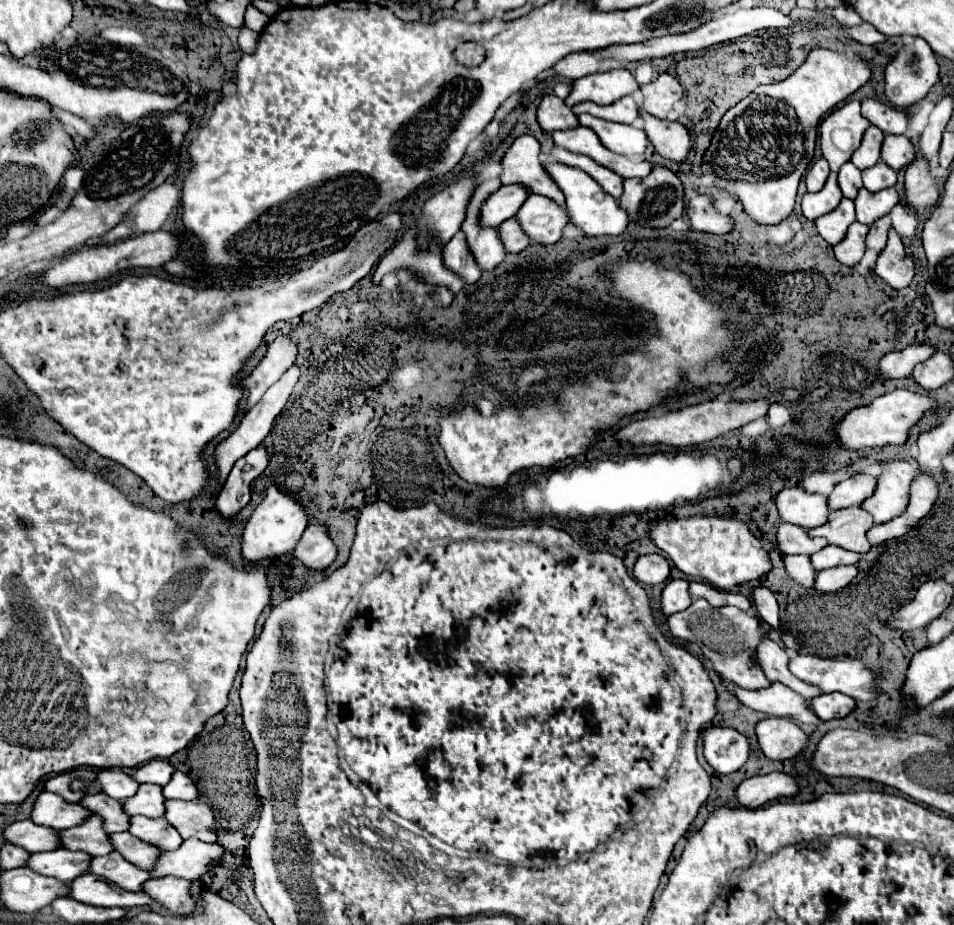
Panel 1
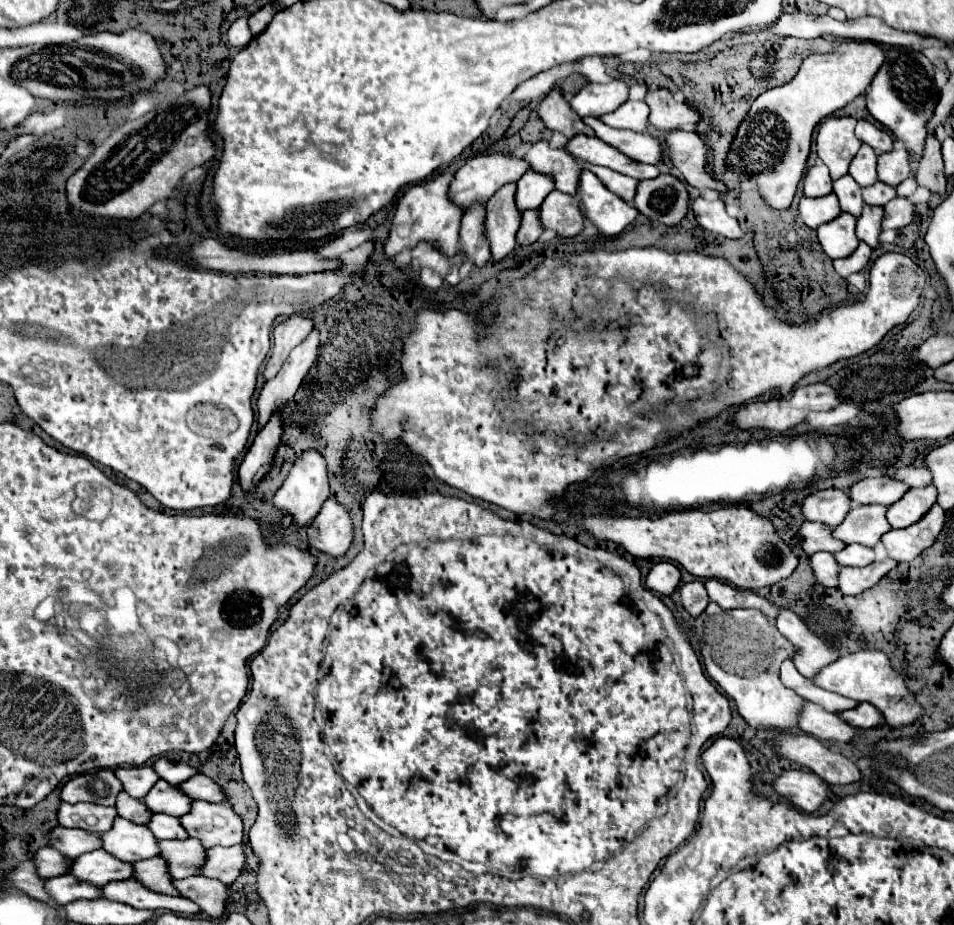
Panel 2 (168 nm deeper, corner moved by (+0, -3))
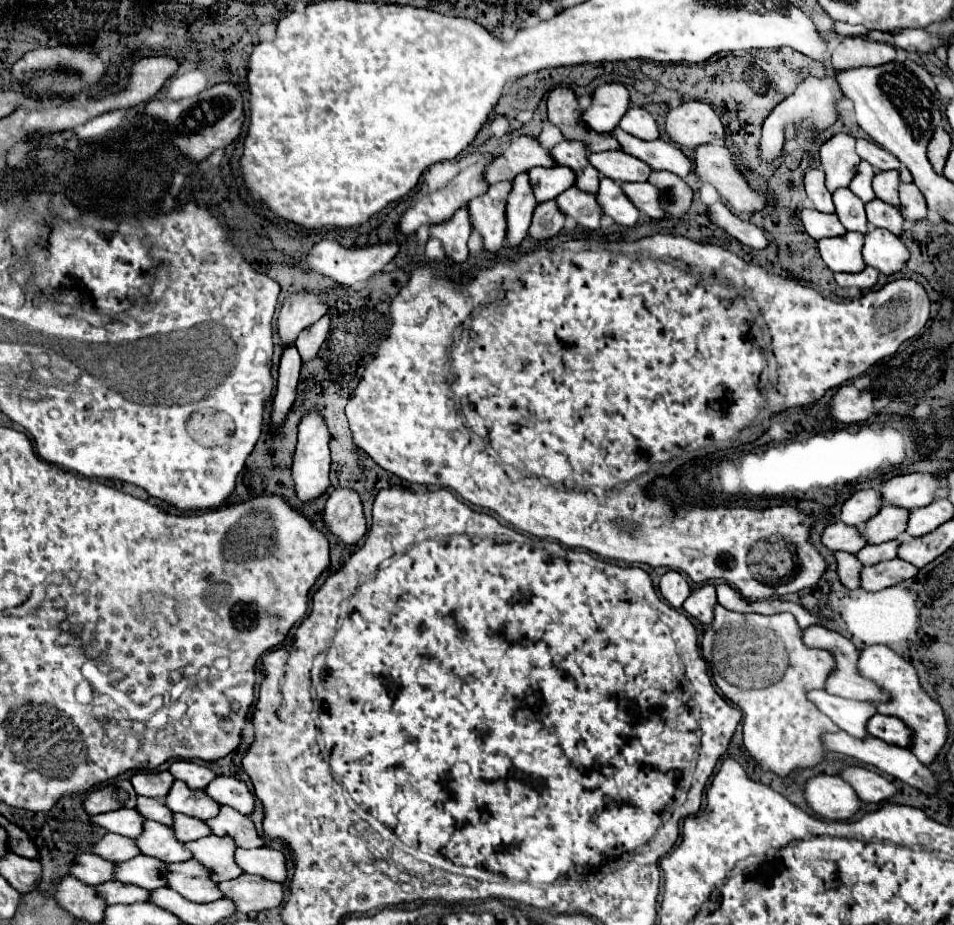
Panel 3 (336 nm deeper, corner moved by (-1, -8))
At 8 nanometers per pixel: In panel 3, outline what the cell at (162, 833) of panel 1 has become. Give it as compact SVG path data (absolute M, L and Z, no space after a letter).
M176 813L174 815L174 831L176 831L176 837L180 841L184 841L184 843L212 835L212 831L206 825L206 821L198 819L198 817L184 815L184 813Z

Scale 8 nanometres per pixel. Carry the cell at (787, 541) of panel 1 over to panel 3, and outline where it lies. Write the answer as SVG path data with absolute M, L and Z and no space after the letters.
M842 521L830 525L822 533L822 543L832 551L848 551L858 553L862 547L866 547L868 539L860 533L860 529L846 525Z

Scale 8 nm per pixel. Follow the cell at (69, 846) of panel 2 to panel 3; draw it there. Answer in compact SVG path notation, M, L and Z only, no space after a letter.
M106 833L98 845L92 847L92 853L98 853L100 857L106 857L108 861L130 861L132 857L140 855L140 849L134 839L116 835L116 833Z

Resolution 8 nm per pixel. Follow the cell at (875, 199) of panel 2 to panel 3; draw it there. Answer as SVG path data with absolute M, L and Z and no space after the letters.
M870 201L866 203L866 215L868 215L868 221L874 225L874 227L880 227L880 229L888 229L890 233L894 233L896 237L900 237L904 233L902 229L902 223L904 223L904 217L900 215L900 211L892 205L886 205L884 201Z

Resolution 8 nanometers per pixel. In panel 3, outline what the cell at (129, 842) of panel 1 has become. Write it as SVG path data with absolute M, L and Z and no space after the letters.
M202 837L198 841L190 841L186 843L188 849L192 849L194 859L202 861L206 865L206 869L210 869L210 877L214 877L214 881L228 881L228 879L236 879L240 877L244 871L242 867L234 861L234 851L236 851L236 843L232 837Z

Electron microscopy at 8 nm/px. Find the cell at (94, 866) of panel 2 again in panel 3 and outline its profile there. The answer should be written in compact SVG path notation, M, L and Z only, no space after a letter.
M134 857L134 861L126 861L126 863L118 863L118 873L116 879L118 881L126 881L126 883L134 883L140 885L144 889L158 889L158 887L166 887L166 863L162 863L156 857Z

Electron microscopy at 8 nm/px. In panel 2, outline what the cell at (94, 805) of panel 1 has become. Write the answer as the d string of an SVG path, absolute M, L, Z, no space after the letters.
M121 792L117 796L117 802L115 802L115 808L117 808L117 814L133 824L145 824L145 820L149 820L151 812L145 810L145 804L143 800L133 800L131 796L127 796L125 792Z

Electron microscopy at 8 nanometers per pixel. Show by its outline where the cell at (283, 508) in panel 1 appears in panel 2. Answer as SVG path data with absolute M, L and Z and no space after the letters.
M307 450L303 452L303 456L293 464L287 480L283 482L283 486L275 492L273 496L273 506L283 512L289 514L293 518L293 524L299 528L305 528L321 510L323 502L329 498L329 484L327 484L327 468L325 468L325 460L319 452L315 450Z

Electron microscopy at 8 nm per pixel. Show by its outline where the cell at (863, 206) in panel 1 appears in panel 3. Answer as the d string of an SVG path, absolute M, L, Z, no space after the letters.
M878 227L866 233L862 253L866 265L878 269L882 275L894 275L906 271L906 263L910 259L910 253L904 247L904 243L890 231Z

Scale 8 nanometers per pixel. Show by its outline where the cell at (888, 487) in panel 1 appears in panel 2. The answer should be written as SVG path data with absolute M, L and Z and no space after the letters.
M933 484L925 488L909 488L901 500L887 506L887 520L891 528L905 528L917 522L935 502L937 490Z

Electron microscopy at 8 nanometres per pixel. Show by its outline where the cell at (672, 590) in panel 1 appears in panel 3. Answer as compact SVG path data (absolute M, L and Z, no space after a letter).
M704 585L692 591L692 595L684 603L684 611L690 617L696 617L700 623L712 623L714 605L716 605L716 589L714 585Z

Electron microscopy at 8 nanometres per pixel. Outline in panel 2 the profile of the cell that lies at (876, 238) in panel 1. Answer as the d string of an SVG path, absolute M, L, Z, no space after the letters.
M893 198L889 204L885 204L885 218L883 218L883 230L887 228L905 228L913 218L913 204L907 198Z

